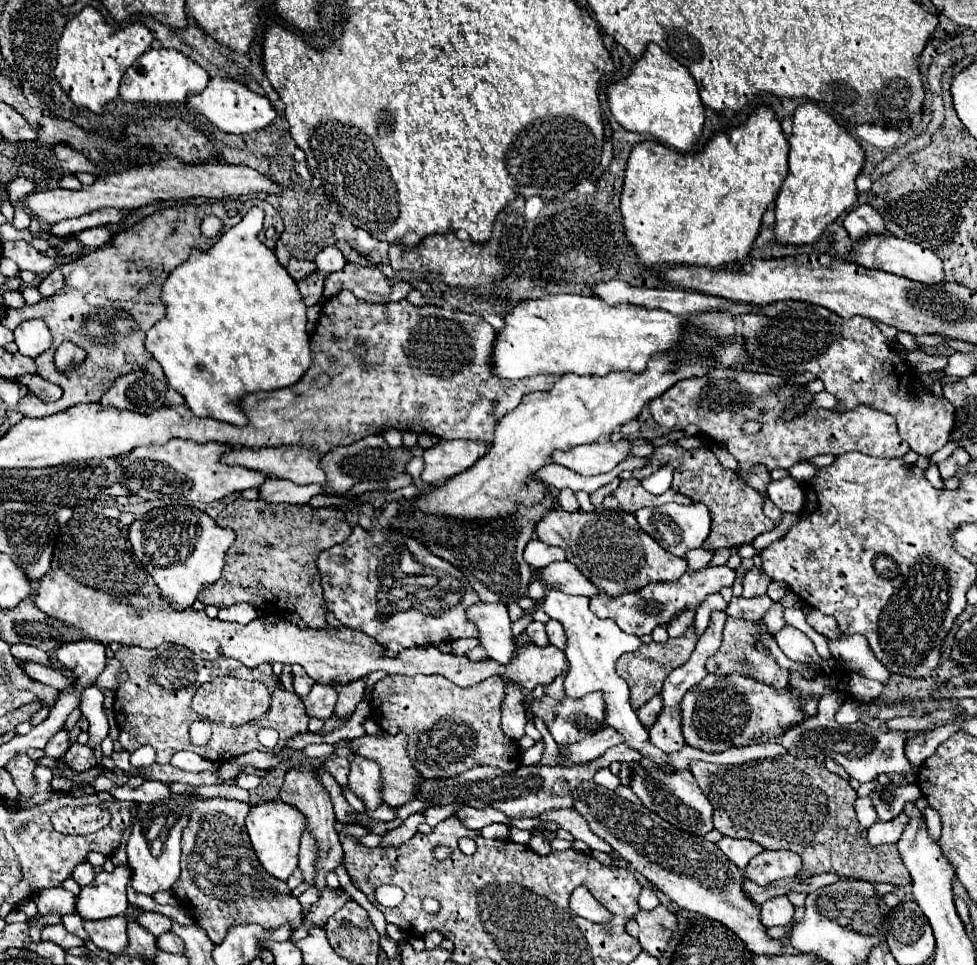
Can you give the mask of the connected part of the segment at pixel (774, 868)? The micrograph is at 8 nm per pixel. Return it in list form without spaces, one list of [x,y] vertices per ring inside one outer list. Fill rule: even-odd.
[[[764,850],[762,854],[758,854],[756,858],[750,860],[746,874],[756,884],[766,886],[774,880],[796,876],[800,868],[802,868],[802,860],[796,856],[796,852],[790,852],[790,850],[788,852],[786,850],[768,852],[768,850]]]

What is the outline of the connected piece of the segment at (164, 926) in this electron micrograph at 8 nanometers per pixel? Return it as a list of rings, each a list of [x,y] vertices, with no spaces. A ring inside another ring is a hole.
[[[144,912],[138,916],[138,922],[148,930],[152,932],[154,936],[160,936],[164,932],[168,932],[172,928],[172,918],[168,916],[162,916],[158,912]]]

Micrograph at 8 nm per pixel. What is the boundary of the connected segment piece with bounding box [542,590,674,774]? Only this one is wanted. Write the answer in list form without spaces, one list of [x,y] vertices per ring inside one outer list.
[[[548,590],[542,608],[550,618],[558,620],[566,632],[564,654],[570,662],[570,670],[564,680],[566,696],[582,698],[588,692],[602,692],[602,698],[606,704],[604,726],[610,726],[616,732],[620,732],[624,736],[624,744],[628,748],[638,750],[642,754],[642,758],[650,758],[652,762],[656,762],[662,772],[668,772],[668,774],[674,772],[674,768],[668,762],[668,756],[650,744],[648,730],[640,724],[636,712],[632,710],[632,706],[628,702],[628,684],[616,674],[616,668],[614,668],[616,658],[620,658],[620,654],[624,654],[628,650],[636,650],[642,644],[640,638],[622,632],[612,620],[596,618],[596,614],[592,614],[592,610],[588,608],[588,598],[584,598],[584,596],[568,596],[568,594],[560,594],[558,590]]]

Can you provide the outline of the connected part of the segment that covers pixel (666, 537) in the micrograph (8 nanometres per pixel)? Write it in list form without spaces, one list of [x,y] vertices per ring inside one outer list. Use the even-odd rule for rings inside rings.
[[[662,504],[656,508],[640,508],[636,512],[636,518],[638,524],[646,530],[646,534],[650,534],[664,550],[674,556],[684,556],[688,550],[700,548],[710,534],[710,512],[704,504]]]

